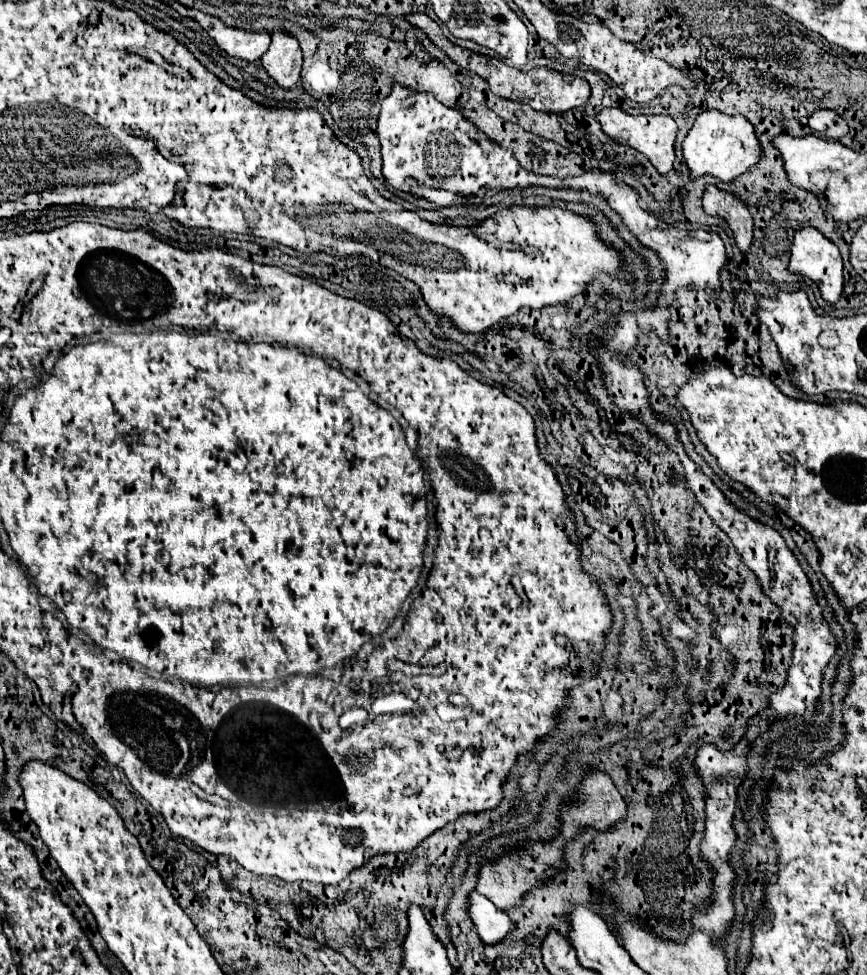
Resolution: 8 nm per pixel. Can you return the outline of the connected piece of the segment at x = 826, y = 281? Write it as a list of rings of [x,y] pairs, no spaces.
[[[809,226],[795,234],[787,268],[793,274],[801,274],[801,276],[807,276],[809,280],[813,280],[825,302],[835,304],[839,300],[839,296],[843,292],[843,260],[841,260],[839,248],[831,240],[827,240],[819,230]]]

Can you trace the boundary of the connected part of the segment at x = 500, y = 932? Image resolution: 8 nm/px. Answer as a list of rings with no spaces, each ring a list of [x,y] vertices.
[[[469,892],[469,918],[477,928],[479,938],[485,944],[495,944],[497,940],[505,940],[513,930],[515,924],[509,920],[509,916],[503,914],[503,910],[495,908],[491,900],[477,892]]]

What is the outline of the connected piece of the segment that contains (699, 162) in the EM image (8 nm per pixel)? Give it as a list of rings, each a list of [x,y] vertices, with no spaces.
[[[705,110],[695,118],[693,128],[689,130],[689,134],[683,140],[683,158],[685,158],[685,164],[689,168],[691,178],[699,178],[699,176],[709,174],[709,176],[715,176],[717,180],[721,180],[723,184],[729,184],[731,180],[735,180],[745,170],[749,170],[753,164],[759,162],[761,146],[759,146],[759,140],[755,136],[755,130],[753,130],[753,126],[751,126],[751,122],[747,118],[727,116],[727,114],[721,114],[717,110]]]

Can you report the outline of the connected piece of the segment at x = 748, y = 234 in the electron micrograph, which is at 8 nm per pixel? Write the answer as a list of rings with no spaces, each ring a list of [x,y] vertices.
[[[707,186],[703,194],[703,210],[709,216],[723,218],[735,238],[737,248],[741,254],[747,254],[753,238],[753,218],[747,206],[733,194],[727,194],[715,186]]]

